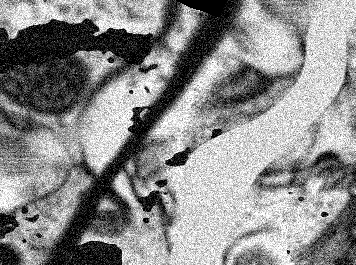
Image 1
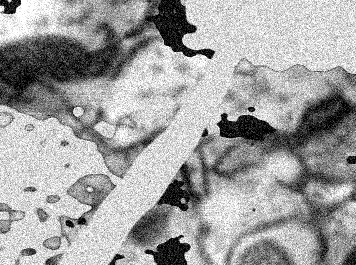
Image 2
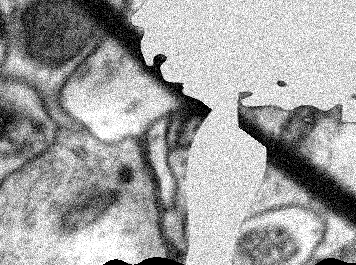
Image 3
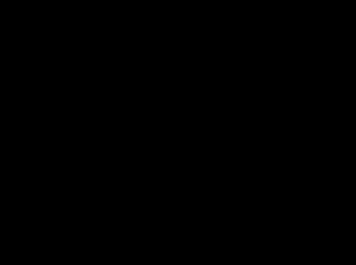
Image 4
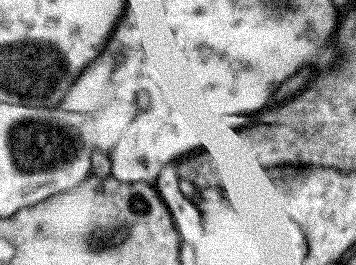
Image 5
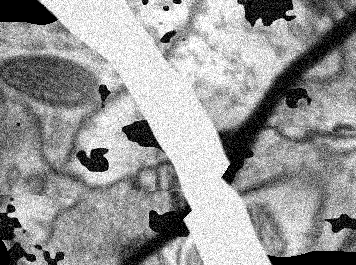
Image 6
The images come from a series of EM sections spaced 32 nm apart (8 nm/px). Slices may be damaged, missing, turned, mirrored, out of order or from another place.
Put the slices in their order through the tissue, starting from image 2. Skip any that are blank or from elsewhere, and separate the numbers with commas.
2, 6, 1, 3, 5

